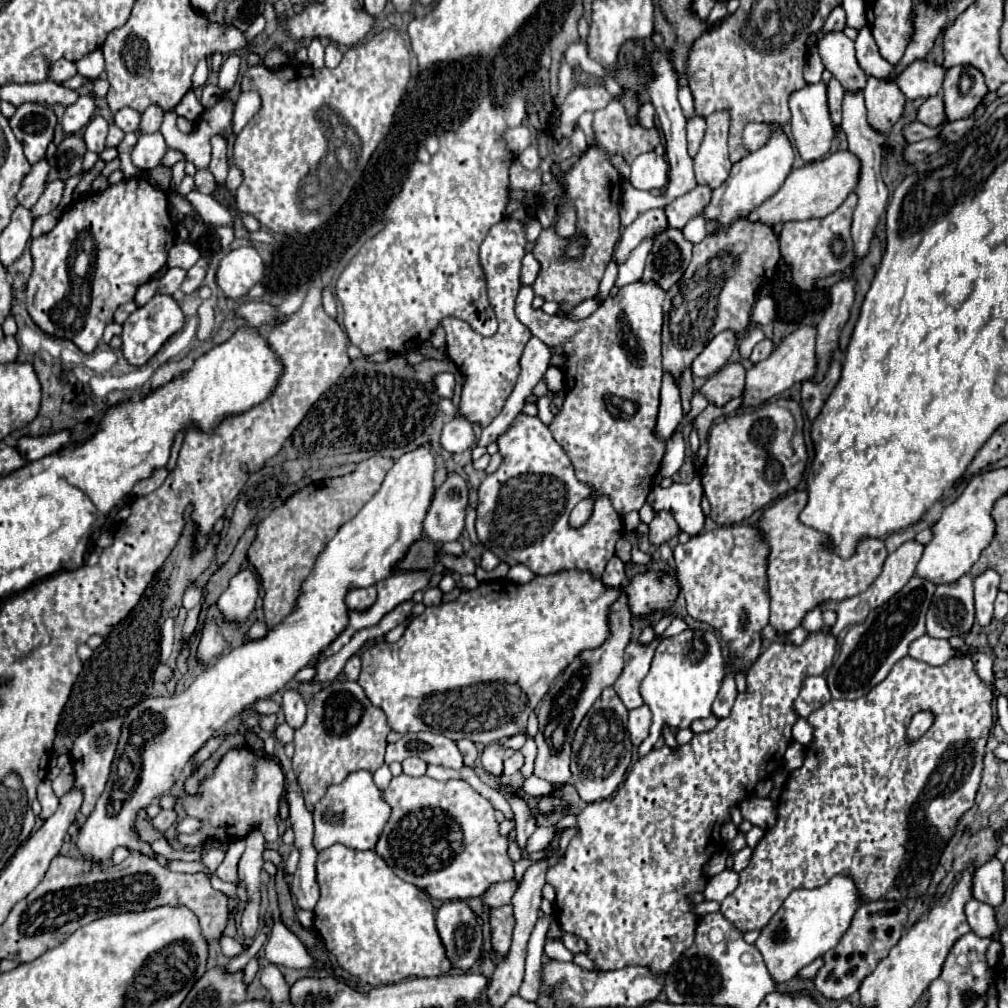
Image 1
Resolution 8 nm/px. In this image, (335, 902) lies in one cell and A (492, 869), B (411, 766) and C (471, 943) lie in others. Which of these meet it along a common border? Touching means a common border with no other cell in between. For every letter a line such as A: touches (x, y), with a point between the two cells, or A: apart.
A: touches (399, 876)
B: apart
C: touches (440, 940)

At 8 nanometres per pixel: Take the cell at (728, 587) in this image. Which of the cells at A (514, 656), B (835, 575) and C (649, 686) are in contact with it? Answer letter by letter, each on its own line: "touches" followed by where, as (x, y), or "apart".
A: touches (678, 580)
B: touches (767, 570)
C: touches (717, 694)

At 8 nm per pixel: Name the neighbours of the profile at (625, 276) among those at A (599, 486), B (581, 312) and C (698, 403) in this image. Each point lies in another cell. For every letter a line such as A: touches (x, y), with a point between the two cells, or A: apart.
A: touches (630, 283)
B: apart
C: apart

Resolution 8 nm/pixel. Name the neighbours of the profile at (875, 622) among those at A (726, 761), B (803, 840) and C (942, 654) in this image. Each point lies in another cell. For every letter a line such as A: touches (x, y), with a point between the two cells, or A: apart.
A: touches (831, 664)
B: touches (873, 686)
C: touches (912, 642)

